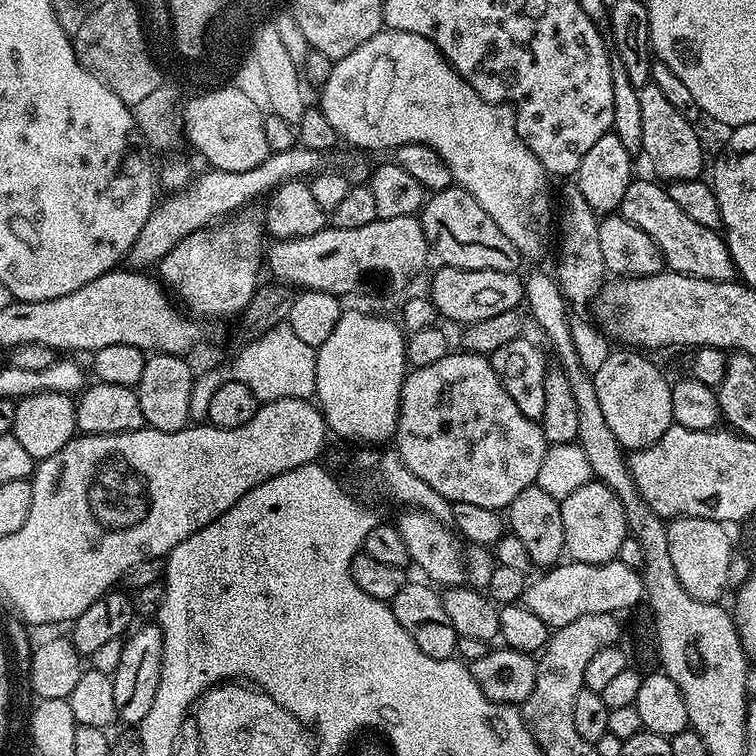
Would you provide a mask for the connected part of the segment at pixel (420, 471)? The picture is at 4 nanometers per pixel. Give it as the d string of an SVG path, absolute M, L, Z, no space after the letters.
M465 350L449 351L446 358L432 363L431 366L414 368L407 373L401 388L400 409L398 410L397 428L394 435L395 442L394 451L401 462L411 472L418 474L418 478L422 478L422 482L426 482L426 486L432 487L437 494L442 494L442 498L452 504L471 502L474 506L486 506L497 510L507 509L508 504L514 502L514 497L522 494L522 490L526 490L526 486L536 483L538 470L542 467L543 456L550 447L548 441L544 439L543 427L537 421L526 418L526 414L522 414L522 410L518 410L518 406L512 401L510 394L506 394L506 390L502 390L502 382L498 382L498 374L494 374L491 359L487 355Z

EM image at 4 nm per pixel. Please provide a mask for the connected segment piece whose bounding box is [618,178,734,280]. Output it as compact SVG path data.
M636 178L626 186L626 194L622 194L622 202L618 209L619 216L626 218L626 222L634 222L638 230L654 238L654 246L662 250L667 271L703 280L732 280L734 269L728 243L723 235L694 222L694 219L674 202L667 187L655 179L652 180Z

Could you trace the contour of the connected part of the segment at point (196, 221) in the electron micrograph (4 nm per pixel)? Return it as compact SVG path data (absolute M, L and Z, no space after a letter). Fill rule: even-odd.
M297 146L281 152L269 152L265 160L254 166L254 170L204 170L208 172L165 195L168 197L165 200L163 197L153 207L150 218L146 218L146 226L142 226L138 238L134 238L134 246L128 251L127 259L133 260L137 269L148 270L151 264L153 267L166 254L170 254L170 250L174 250L174 246L178 246L182 238L200 228L209 227L229 214L239 213L255 196L267 195L286 180L303 180L315 176L317 172L325 171L329 167L328 159L330 156L327 152Z

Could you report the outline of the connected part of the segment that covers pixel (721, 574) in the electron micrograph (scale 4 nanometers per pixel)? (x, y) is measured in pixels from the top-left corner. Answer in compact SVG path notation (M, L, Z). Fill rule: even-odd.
M677 516L667 521L668 545L670 559L674 562L674 574L678 574L678 582L698 602L717 603L720 595L729 587L726 570L729 569L730 558L734 551L732 540L723 523L710 518L694 518L693 516Z

